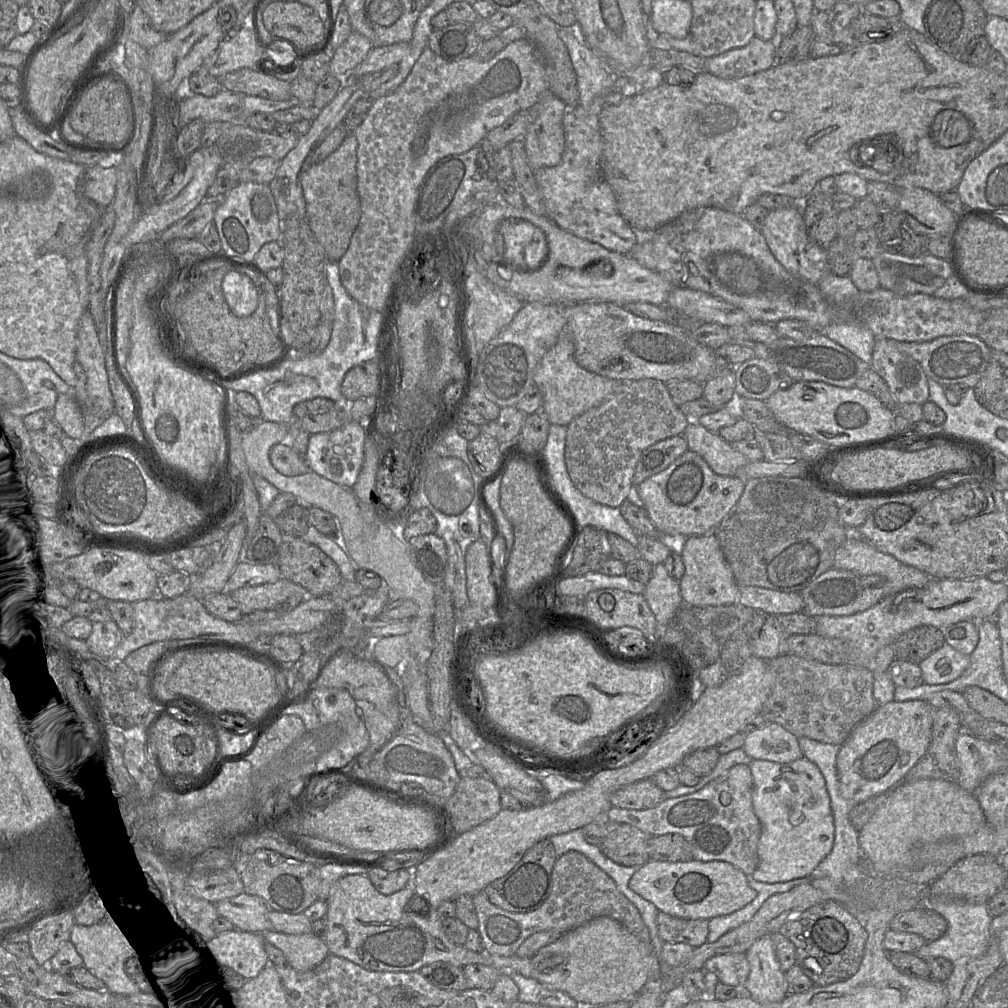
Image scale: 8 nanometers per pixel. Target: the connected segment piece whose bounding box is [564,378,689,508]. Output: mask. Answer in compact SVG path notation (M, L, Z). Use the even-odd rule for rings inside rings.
M652 378L618 381L622 383L610 397L569 423L564 453L574 485L584 496L612 508L619 508L627 499L642 452L663 439L683 434L689 423L664 382Z

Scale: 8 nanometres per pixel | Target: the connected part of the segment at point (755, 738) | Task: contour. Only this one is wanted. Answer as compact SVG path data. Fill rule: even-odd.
M777 723L747 733L742 749L753 760L778 763L789 763L803 756L798 738Z

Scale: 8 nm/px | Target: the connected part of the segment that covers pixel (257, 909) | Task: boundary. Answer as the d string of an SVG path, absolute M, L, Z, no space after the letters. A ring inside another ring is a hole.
M242 892L239 895L218 901L214 905L219 916L228 919L235 929L254 933L273 930L268 918L270 908L258 896Z

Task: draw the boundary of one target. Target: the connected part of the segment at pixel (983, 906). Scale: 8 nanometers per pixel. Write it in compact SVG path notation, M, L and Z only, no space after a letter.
M954 898L927 899L925 907L929 907L941 914L947 921L946 932L938 939L926 943L916 954L919 958L942 957L951 963L961 958L977 958L982 956L991 941L992 916L986 903L976 904Z

